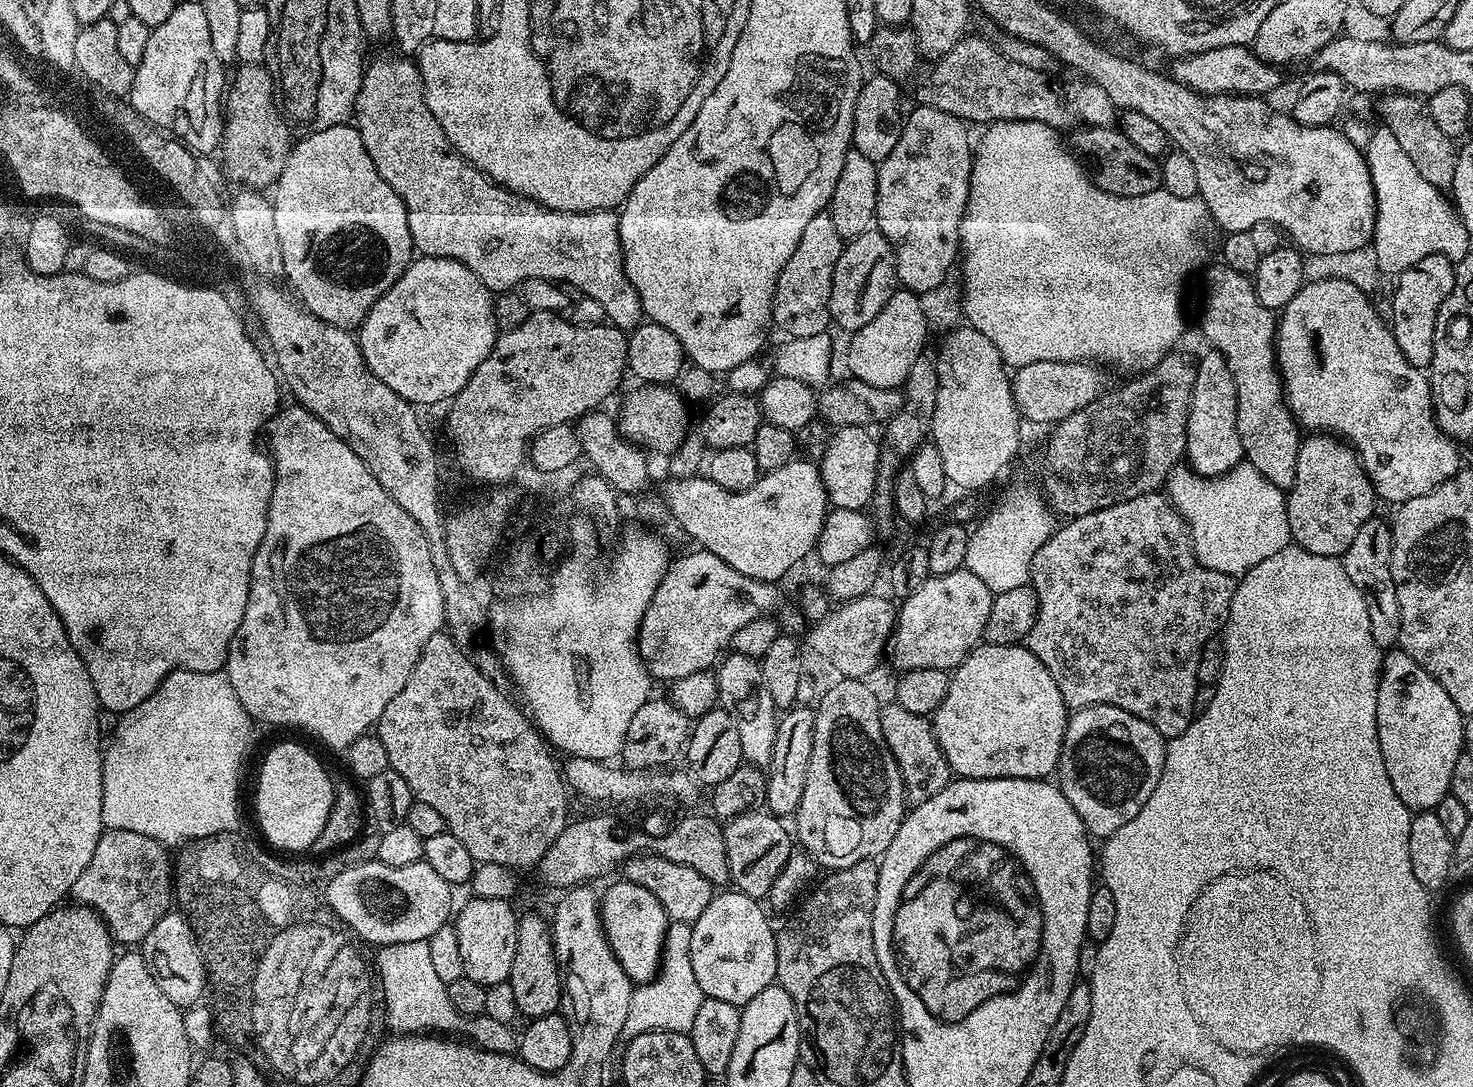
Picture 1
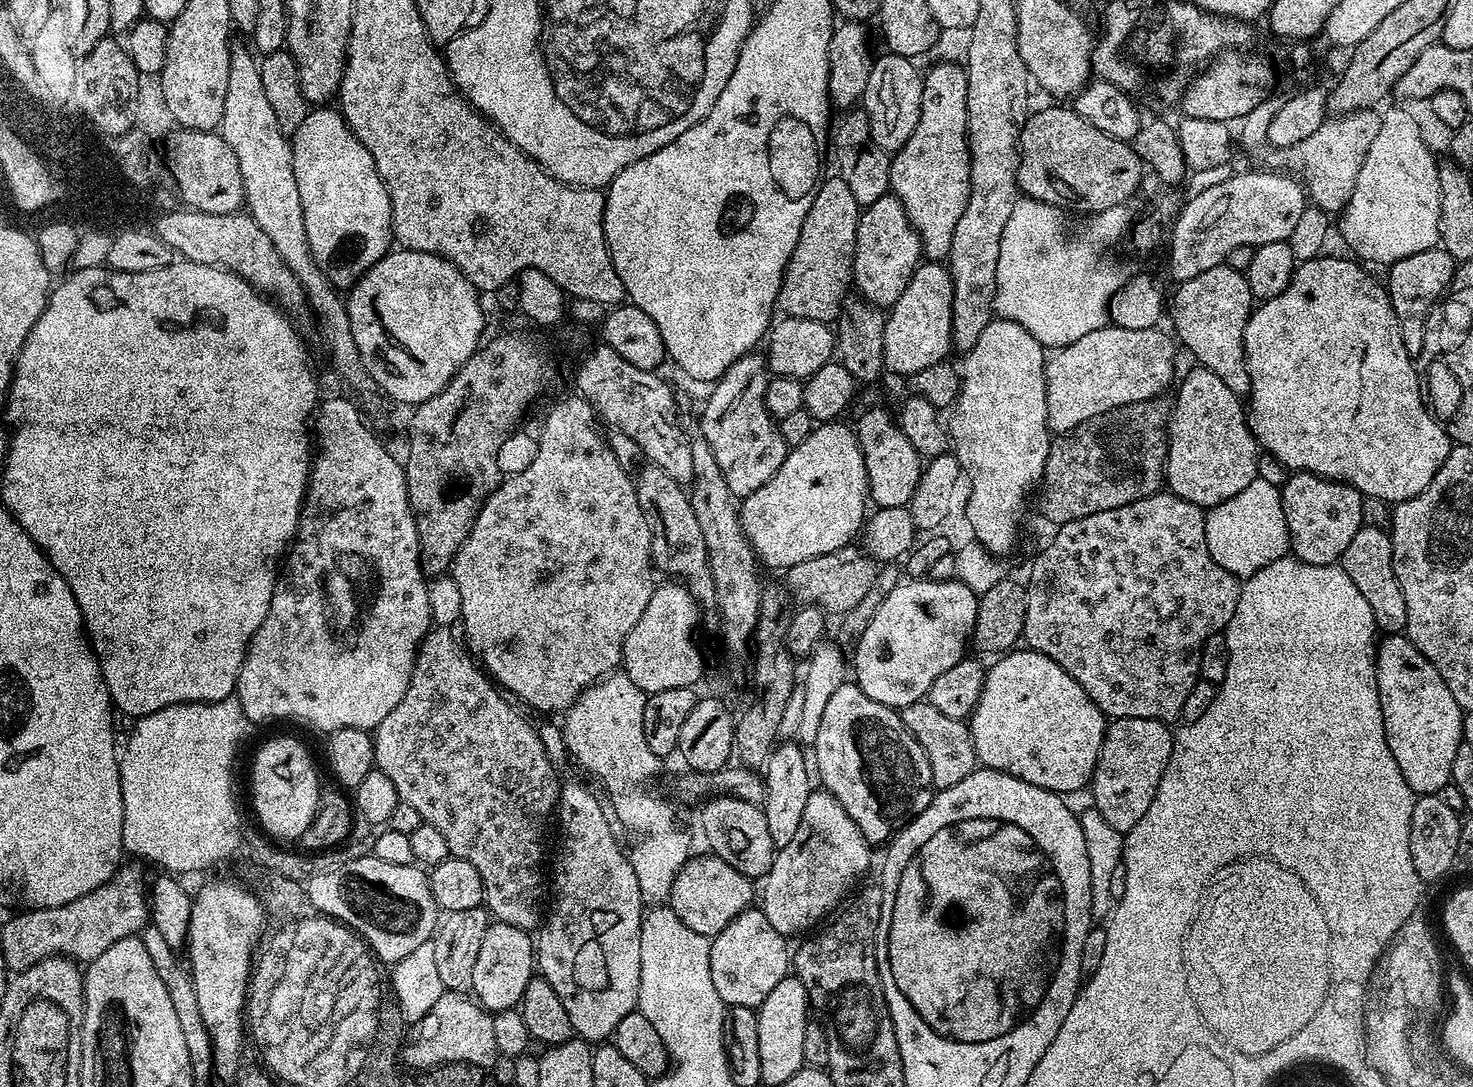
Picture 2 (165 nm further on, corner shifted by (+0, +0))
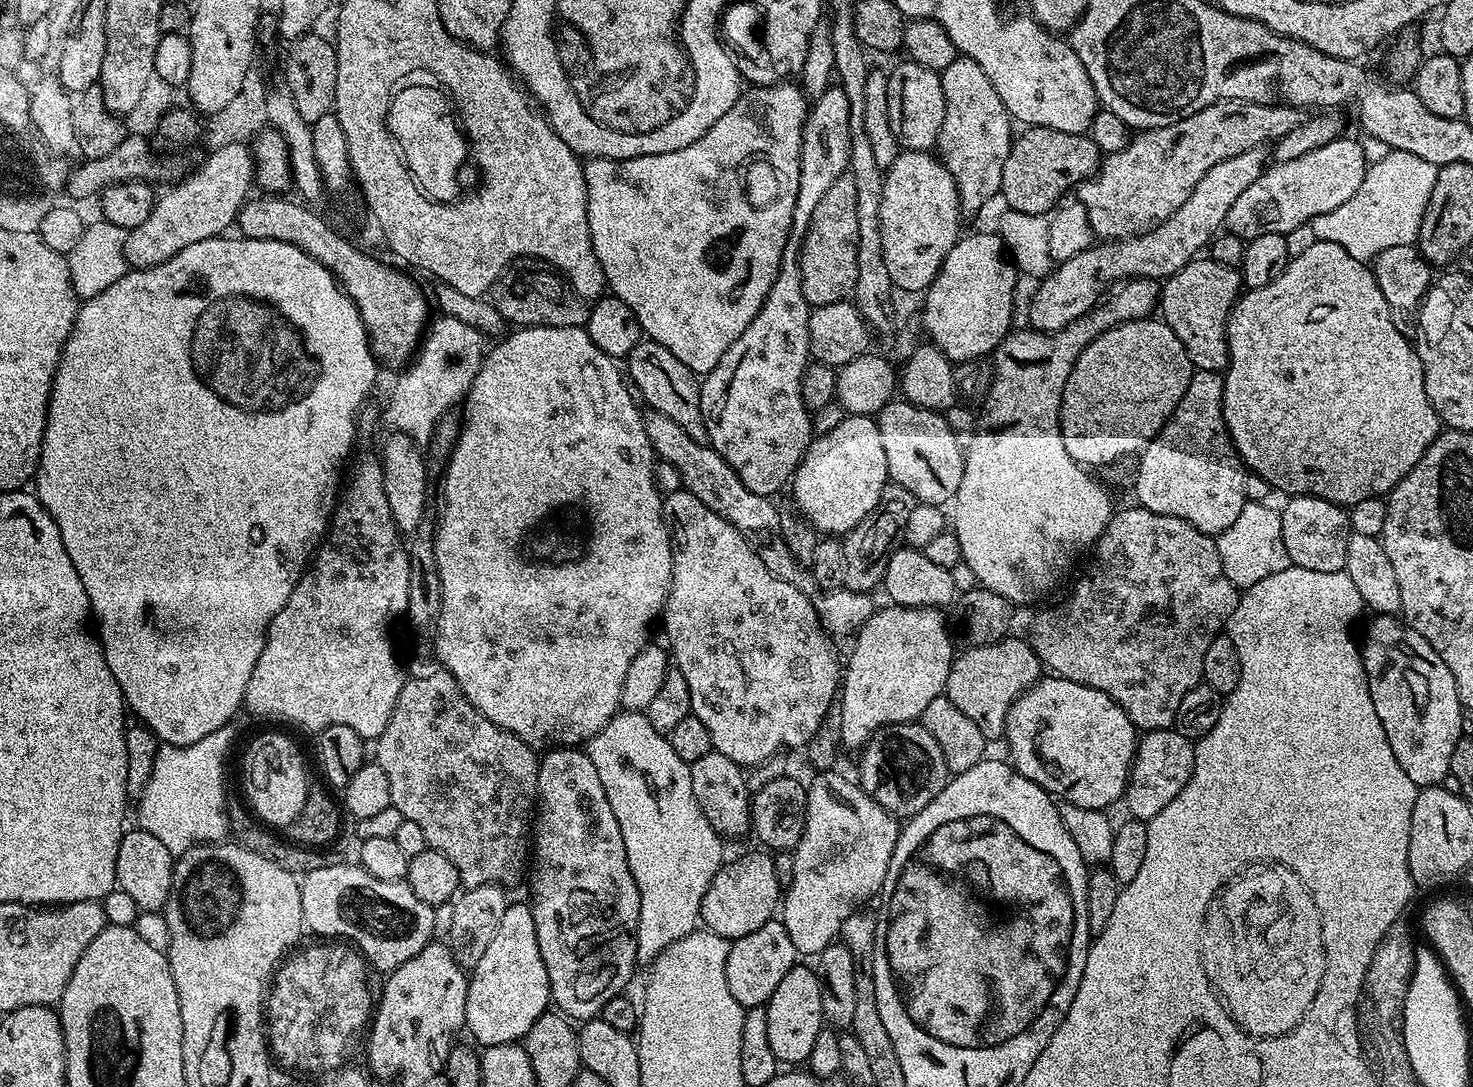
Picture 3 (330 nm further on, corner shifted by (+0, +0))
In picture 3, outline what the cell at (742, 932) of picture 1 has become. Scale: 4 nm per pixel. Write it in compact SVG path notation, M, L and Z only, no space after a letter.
M779 919L768 920L754 934L731 941L726 958L726 982L730 985L730 994L744 1009L759 1008L767 1005L768 999L778 990L778 982L798 962L798 953L790 940L786 926Z

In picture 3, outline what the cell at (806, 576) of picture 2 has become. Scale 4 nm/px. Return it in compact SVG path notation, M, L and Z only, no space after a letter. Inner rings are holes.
M889 483L884 493L880 495L878 506L858 522L856 528L843 537L844 546L844 579L843 587L855 592L871 593L872 588L881 587L886 566L891 558L898 541L903 537L906 521L910 518L910 513L914 511L914 506L918 503L914 494L902 486ZM897 540L897 541L896 541Z

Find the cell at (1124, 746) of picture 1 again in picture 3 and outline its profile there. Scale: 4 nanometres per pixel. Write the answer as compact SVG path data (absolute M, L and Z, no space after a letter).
M1159 728L1144 732L1137 739L1132 768L1128 771L1128 785L1124 788L1123 803L1128 803L1127 815L1134 820L1149 821L1186 786L1194 770L1194 744L1175 730Z

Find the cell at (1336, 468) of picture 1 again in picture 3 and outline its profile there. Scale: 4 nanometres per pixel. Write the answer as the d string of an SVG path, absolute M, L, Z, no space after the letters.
M1293 495L1285 508L1279 509L1282 518L1282 542L1285 557L1295 567L1323 572L1342 572L1346 566L1346 542L1350 535L1348 516L1341 505L1317 496Z

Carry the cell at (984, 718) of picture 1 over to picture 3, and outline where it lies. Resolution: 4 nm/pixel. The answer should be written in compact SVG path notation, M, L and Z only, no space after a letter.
M1048 674L1037 680L1031 688L1027 688L1012 703L1008 711L1008 717L1006 718L1003 739L1005 741L1008 740L1009 757L1007 756L1007 759L1010 761L1012 767L1016 771L1021 772L1026 778L1030 778L1030 782L1034 782L1039 788L1044 789L1049 796L1055 798L1057 801L1065 800L1068 803L1073 803L1074 806L1108 810L1115 800L1119 801L1123 797L1124 788L1128 785L1128 771L1132 768L1132 759L1136 753L1138 729L1126 714L1126 710L1122 710L1122 706L1118 706L1118 702L1114 702L1109 696L1102 694L1102 690L1094 690L1090 686L1082 686L1078 682L1070 682L1061 676Z

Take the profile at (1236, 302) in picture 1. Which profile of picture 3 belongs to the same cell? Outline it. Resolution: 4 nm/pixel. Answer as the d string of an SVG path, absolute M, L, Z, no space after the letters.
M1194 258L1185 268L1163 281L1162 291L1158 296L1158 308L1161 313L1164 311L1164 323L1170 326L1170 330L1174 330L1178 342L1184 344L1193 365L1202 372L1223 373L1228 367L1228 315L1241 295L1242 277L1231 263L1211 258L1200 259Z

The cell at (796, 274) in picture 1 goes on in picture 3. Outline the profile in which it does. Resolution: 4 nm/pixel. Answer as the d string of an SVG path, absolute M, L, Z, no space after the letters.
M845 174L826 190L826 195L818 201L818 207L810 218L808 232L800 245L800 273L802 274L802 290L806 294L809 305L819 306L833 304L839 300L848 300L855 290L856 280L856 247L858 246L857 191L852 175Z

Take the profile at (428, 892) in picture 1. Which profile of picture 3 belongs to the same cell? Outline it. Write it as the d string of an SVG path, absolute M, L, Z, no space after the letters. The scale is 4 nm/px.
M356 862L331 864L303 873L300 897L309 933L317 932L320 938L343 938L351 942L373 969L381 968L384 974L414 958L414 954L430 943L436 930L433 905L422 902L408 883L403 880L382 882L374 878L374 874L366 874Z

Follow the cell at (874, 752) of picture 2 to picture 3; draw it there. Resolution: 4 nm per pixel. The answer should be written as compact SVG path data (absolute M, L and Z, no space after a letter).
M919 722L888 724L879 729L878 740L879 736L880 748L872 742L863 749L859 783L871 793L878 806L884 807L895 818L914 817L948 784L950 773L946 758L942 758L938 742L934 742Z

